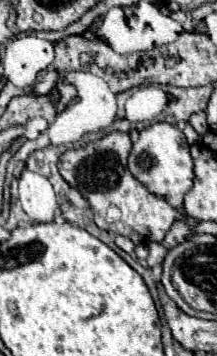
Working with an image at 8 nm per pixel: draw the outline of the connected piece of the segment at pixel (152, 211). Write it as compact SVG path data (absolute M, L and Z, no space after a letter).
M108 133L102 139L78 149L70 149L60 157L60 175L76 187L90 203L94 211L94 223L114 235L124 235L136 245L162 243L174 221L184 221L180 209L172 207L166 199L152 195L134 175L128 171L128 155L132 143L128 133Z

